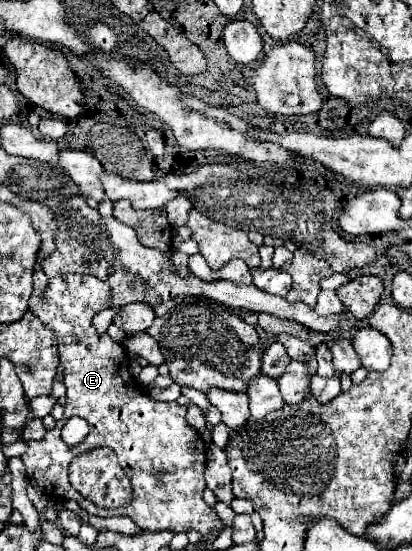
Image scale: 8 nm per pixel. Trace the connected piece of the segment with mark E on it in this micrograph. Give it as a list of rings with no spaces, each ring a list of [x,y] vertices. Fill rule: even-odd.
[[[56,275],[54,279],[48,281],[48,287],[44,289],[44,295],[36,295],[32,293],[28,305],[30,311],[44,323],[50,325],[56,335],[58,335],[58,347],[60,347],[60,363],[64,367],[64,385],[66,385],[66,405],[64,405],[64,419],[56,421],[56,427],[46,431],[46,435],[40,441],[28,441],[28,449],[26,453],[20,457],[24,467],[26,467],[26,475],[30,481],[34,481],[38,487],[42,487],[46,491],[46,495],[50,499],[74,499],[84,511],[88,511],[90,515],[98,515],[98,517],[114,517],[114,515],[126,515],[130,517],[140,529],[144,531],[162,531],[162,529],[174,529],[176,533],[180,531],[198,531],[200,535],[206,535],[210,531],[220,533],[224,529],[222,521],[218,519],[216,511],[210,509],[206,505],[206,501],[202,499],[202,491],[206,487],[204,481],[204,465],[206,465],[206,445],[200,437],[200,433],[192,427],[188,427],[186,423],[186,407],[178,405],[176,401],[156,401],[150,399],[146,391],[142,391],[136,383],[136,379],[130,373],[130,365],[128,365],[128,355],[126,349],[112,341],[108,333],[98,333],[92,325],[92,317],[102,311],[108,309],[112,303],[112,291],[110,285],[106,285],[106,281],[100,281],[98,277],[92,275]],[[78,415],[82,419],[86,419],[90,433],[86,435],[86,439],[76,445],[70,447],[62,441],[60,437],[60,429],[64,427],[64,423],[72,417]],[[92,447],[110,447],[116,451],[118,455],[118,463],[122,465],[122,469],[126,471],[126,475],[130,477],[132,483],[132,501],[128,505],[122,505],[118,509],[102,509],[98,505],[94,505],[92,501],[86,501],[68,481],[68,463],[72,461],[72,457],[92,449]]]

